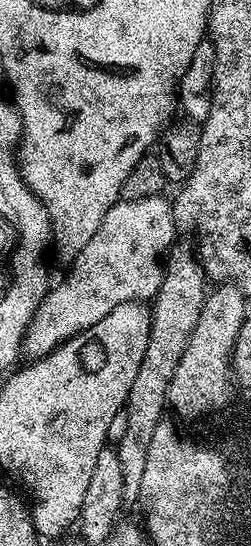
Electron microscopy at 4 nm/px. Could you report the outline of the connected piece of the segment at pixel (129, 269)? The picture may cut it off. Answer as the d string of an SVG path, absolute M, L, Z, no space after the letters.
M166 196L119 200L101 219L101 227L85 243L81 255L71 262L63 281L50 286L23 336L22 356L38 359L49 356L70 337L101 323L113 307L130 301L154 298L163 282L165 258L177 240L171 201Z

